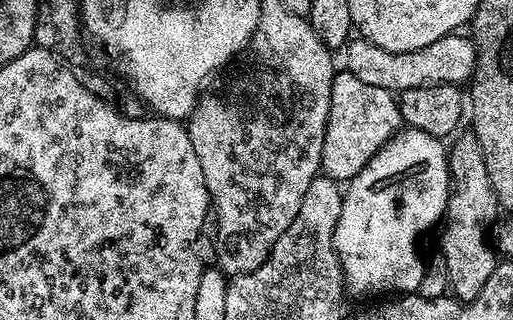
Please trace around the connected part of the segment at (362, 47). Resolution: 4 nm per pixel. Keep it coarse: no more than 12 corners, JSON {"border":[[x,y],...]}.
{"border":[[463,32],[409,53],[349,40],[347,72],[393,95],[471,82]]}

